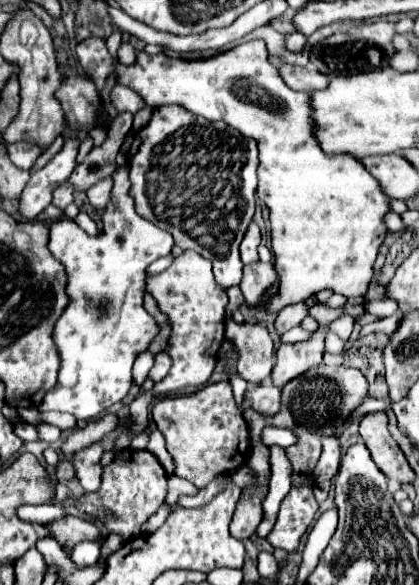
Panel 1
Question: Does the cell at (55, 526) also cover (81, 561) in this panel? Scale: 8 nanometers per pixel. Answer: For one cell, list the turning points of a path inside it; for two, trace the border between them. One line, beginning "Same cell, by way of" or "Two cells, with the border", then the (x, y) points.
Two cells, with the border (69, 551), (73, 550), (74, 547), (80, 542), (84, 542), (86, 540), (98, 541), (99, 543), (101, 543)

